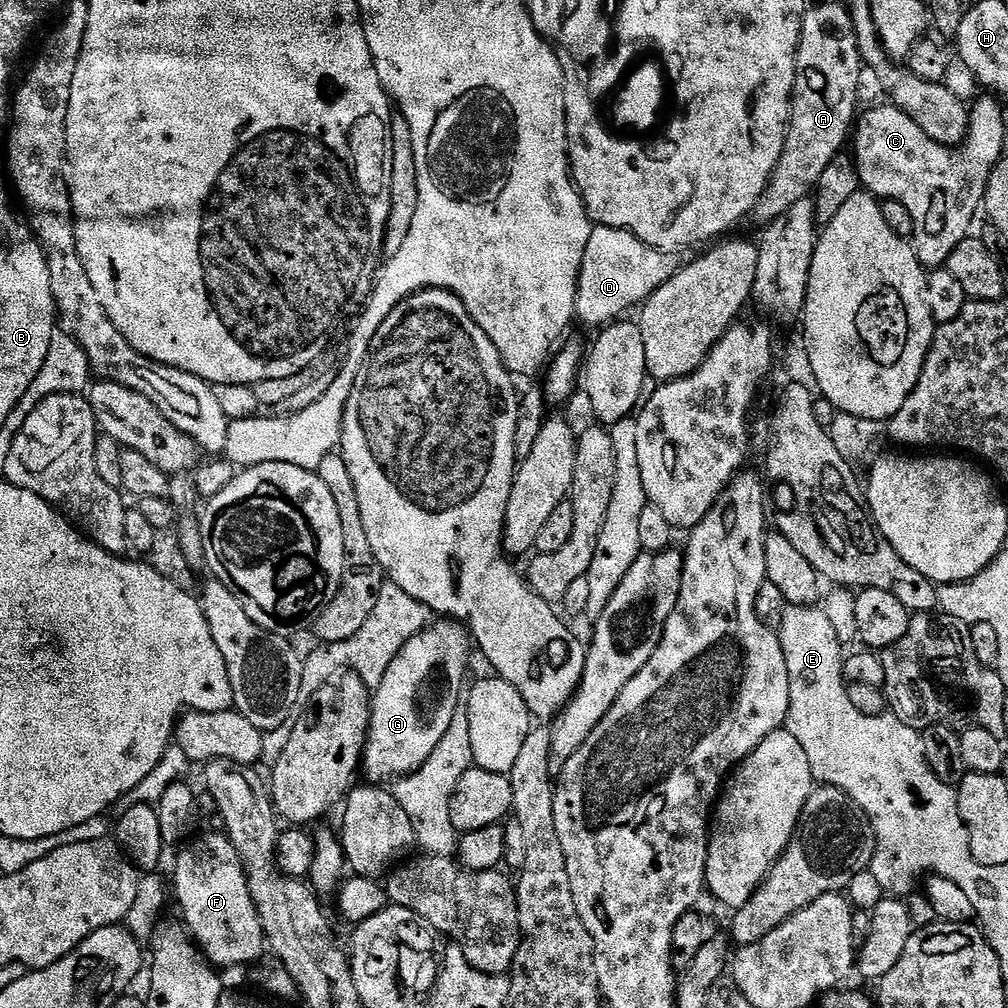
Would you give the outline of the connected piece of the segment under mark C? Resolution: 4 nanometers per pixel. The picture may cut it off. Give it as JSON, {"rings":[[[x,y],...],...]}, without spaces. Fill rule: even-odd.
{"rings":[[[977,99],[971,105],[968,137],[963,144],[953,147],[951,151],[945,145],[936,144],[929,136],[922,134],[920,127],[901,108],[895,106],[872,108],[865,116],[863,113],[855,125],[854,161],[855,169],[859,173],[859,183],[881,201],[897,200],[908,212],[913,230],[910,246],[925,269],[935,270],[947,265],[951,252],[962,241],[969,239],[971,232],[968,231],[972,228],[972,219],[976,212],[978,216],[990,174],[1005,155],[1004,112],[997,99],[990,99],[992,100]]]}

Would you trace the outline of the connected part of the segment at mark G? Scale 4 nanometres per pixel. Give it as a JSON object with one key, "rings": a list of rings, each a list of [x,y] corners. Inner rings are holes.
{"rings":[[[444,618],[410,637],[374,688],[372,720],[364,741],[362,768],[371,783],[395,782],[417,772],[442,742],[453,717],[460,684],[468,672],[470,633],[463,623]]]}

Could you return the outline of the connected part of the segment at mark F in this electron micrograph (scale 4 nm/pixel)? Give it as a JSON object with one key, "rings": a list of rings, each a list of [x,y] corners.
{"rings":[[[227,835],[204,836],[193,842],[189,848],[181,847],[176,856],[176,865],[170,877],[170,892],[176,895],[176,904],[180,907],[179,919],[198,945],[199,951],[212,966],[221,964],[224,968],[232,968],[235,964],[248,964],[259,961],[259,956],[266,952],[266,941],[259,914],[252,903],[251,896],[245,888],[245,876],[240,865],[239,856]]]}

